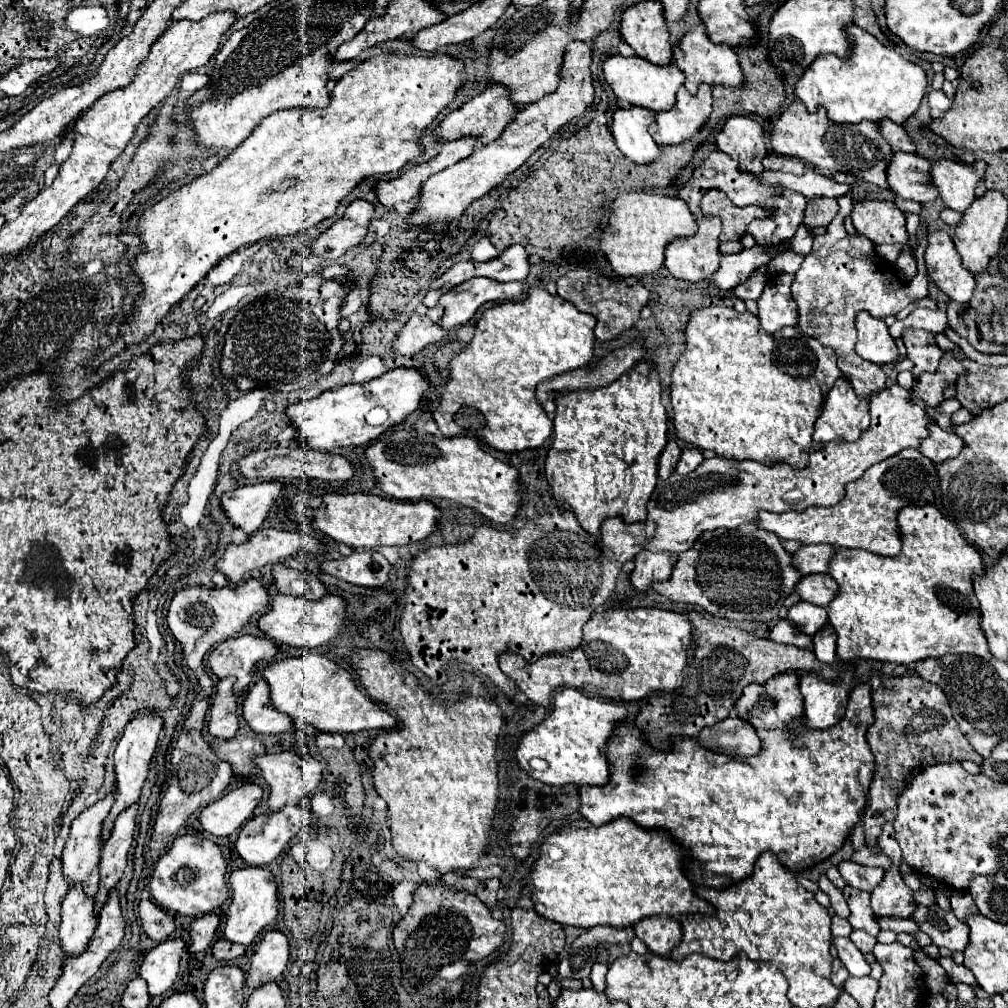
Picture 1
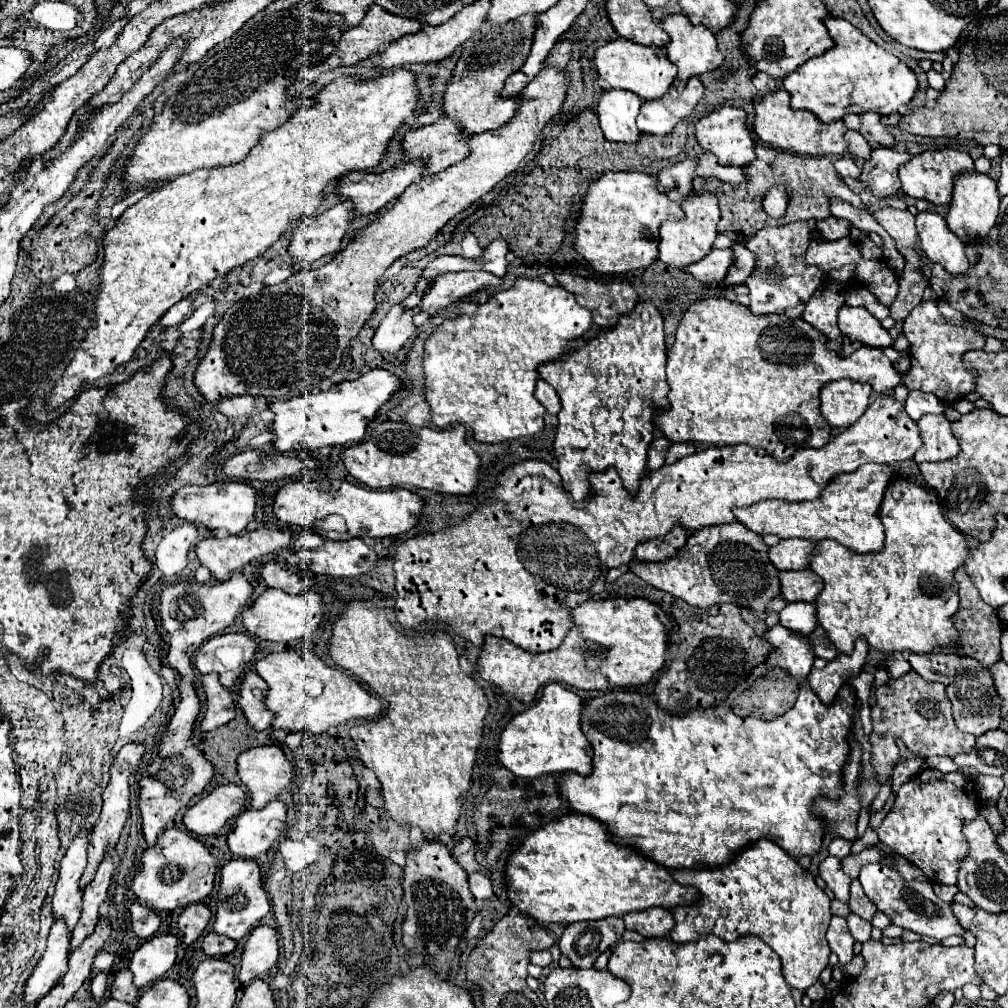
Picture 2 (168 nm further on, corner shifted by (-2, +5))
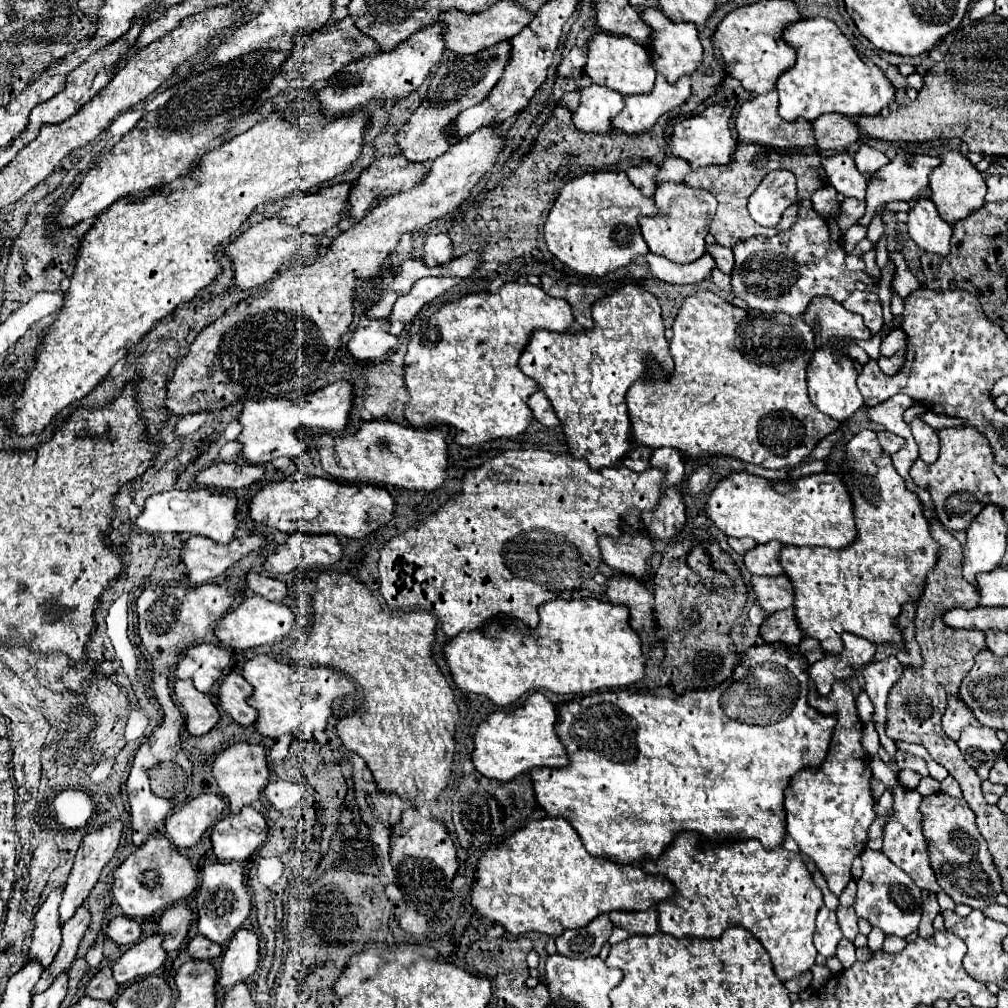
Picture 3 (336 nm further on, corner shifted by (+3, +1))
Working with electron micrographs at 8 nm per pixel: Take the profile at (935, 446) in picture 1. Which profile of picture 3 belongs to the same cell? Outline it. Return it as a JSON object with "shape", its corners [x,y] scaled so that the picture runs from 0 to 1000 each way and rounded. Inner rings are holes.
{"shape":[[[906,416],[902,420],[906,434],[910,438],[912,443],[912,453],[920,459],[928,459],[932,455],[932,434],[930,434],[930,426],[926,426],[924,422],[920,422],[914,416]]]}

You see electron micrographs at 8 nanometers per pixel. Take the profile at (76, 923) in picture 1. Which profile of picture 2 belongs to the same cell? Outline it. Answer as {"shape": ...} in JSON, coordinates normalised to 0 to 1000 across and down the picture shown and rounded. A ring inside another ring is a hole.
{"shape":[[[54,914],[48,928],[46,943],[26,973],[24,987],[22,987],[26,997],[38,995],[65,965],[67,939],[69,939],[69,926],[63,922],[63,918],[60,918],[60,914]]]}

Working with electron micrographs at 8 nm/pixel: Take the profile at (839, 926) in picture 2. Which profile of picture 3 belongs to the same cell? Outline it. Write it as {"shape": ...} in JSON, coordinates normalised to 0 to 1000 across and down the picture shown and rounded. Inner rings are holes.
{"shape":[[[818,898],[811,908],[811,922],[807,928],[807,938],[816,949],[826,949],[830,945],[832,934],[836,932],[836,924],[832,922],[828,904],[822,904]]]}

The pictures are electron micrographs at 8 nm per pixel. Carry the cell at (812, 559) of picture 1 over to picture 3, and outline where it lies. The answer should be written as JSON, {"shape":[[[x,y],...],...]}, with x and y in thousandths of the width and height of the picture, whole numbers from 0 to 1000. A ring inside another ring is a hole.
{"shape":[[[773,537],[751,541],[749,545],[739,549],[739,563],[747,570],[765,570],[765,572],[775,570],[777,568],[777,563],[773,561],[775,545],[777,541]]]}

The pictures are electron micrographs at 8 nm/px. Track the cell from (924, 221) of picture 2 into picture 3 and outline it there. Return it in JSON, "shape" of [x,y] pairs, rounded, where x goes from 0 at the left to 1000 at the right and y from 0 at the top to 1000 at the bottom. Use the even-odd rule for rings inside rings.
{"shape":[[[910,197],[904,205],[900,231],[916,249],[928,249],[936,255],[941,251],[943,223],[932,215],[924,197]]]}

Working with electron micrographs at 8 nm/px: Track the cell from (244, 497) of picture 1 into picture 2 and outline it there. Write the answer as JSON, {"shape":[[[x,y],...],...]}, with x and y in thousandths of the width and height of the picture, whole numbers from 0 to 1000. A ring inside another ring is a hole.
{"shape":[[[216,477],[204,483],[183,481],[173,489],[169,497],[169,507],[173,513],[187,519],[202,521],[208,527],[224,525],[228,531],[238,531],[244,525],[244,521],[252,515],[252,505],[254,505],[254,489],[246,479],[240,477]]]}

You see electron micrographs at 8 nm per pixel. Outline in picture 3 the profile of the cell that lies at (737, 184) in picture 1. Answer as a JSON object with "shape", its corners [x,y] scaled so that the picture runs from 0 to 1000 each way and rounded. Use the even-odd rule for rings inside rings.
{"shape":[[[640,162],[640,164],[634,164],[634,166],[624,166],[620,172],[624,174],[626,182],[636,188],[636,191],[640,195],[648,195],[650,193],[650,188],[654,184],[654,180],[650,178],[650,174],[654,172],[654,166]]]}

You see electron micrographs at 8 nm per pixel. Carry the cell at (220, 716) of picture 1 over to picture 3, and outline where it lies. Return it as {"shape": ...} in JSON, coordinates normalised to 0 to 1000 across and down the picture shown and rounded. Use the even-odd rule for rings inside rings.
{"shape":[[[174,676],[174,695],[182,703],[186,715],[186,725],[189,729],[203,729],[217,717],[217,703],[211,693],[203,688],[197,688],[189,676]]]}

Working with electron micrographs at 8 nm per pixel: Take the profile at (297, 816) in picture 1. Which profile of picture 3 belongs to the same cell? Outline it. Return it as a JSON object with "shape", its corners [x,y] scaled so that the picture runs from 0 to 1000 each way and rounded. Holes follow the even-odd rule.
{"shape":[[[241,801],[237,809],[227,809],[211,818],[209,838],[219,854],[245,854],[265,832],[267,818],[261,807]]]}

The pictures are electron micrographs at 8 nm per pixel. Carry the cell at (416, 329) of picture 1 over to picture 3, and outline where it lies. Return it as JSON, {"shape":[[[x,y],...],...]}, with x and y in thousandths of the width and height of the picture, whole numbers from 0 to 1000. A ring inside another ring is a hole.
{"shape":[[[356,313],[352,320],[350,336],[344,340],[344,346],[352,356],[378,356],[394,342],[394,334],[386,330],[384,316],[366,316],[364,313]]]}

